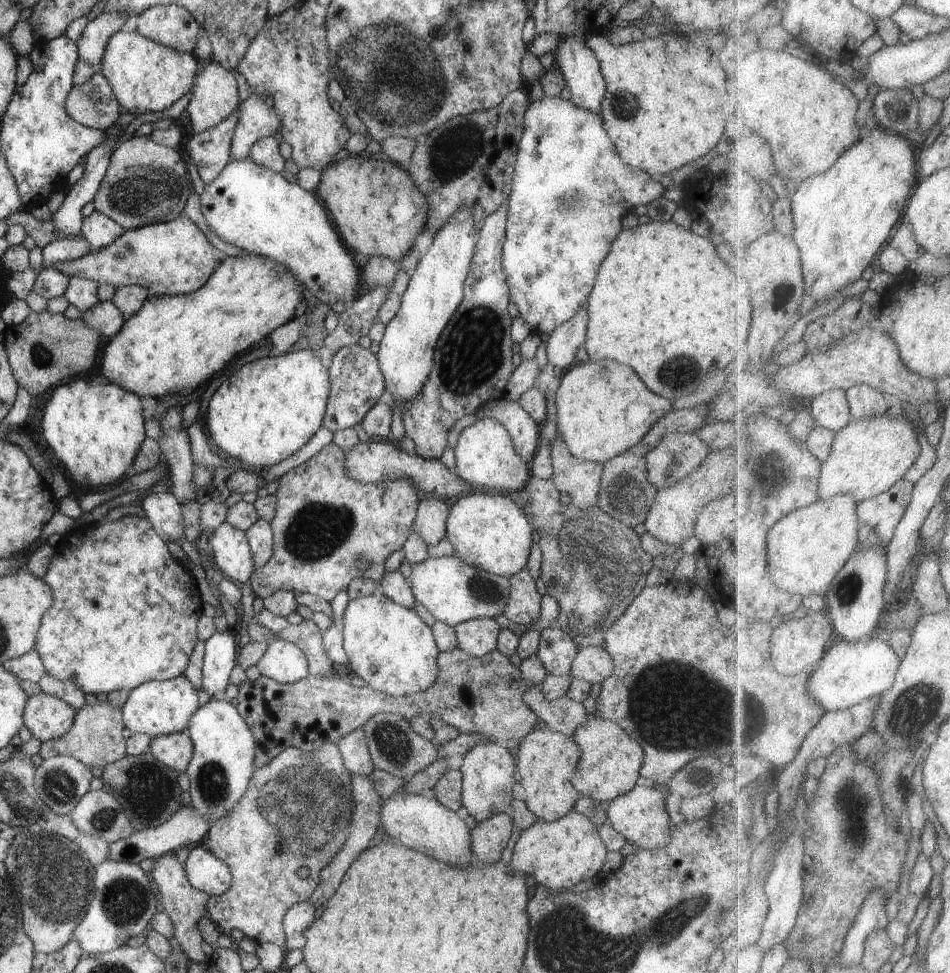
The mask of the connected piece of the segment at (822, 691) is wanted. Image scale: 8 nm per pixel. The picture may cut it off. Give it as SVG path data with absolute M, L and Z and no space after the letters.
M838 638L837 645L820 661L820 668L811 673L809 692L826 712L845 711L890 691L896 684L902 663L901 656L889 641Z

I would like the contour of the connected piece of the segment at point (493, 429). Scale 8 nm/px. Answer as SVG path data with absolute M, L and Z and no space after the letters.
M478 419L466 427L459 435L455 451L455 473L464 482L482 488L482 491L516 494L527 483L531 473L530 463L526 462L515 449L510 433L496 419Z

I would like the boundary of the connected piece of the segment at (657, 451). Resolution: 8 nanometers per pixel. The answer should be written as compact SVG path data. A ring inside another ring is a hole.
M674 433L645 454L647 479L654 490L671 487L708 456L709 448L696 433Z

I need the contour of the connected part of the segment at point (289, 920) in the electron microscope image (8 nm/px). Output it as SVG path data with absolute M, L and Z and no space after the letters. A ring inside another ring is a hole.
M304 901L290 907L283 918L283 929L285 932L285 948L286 952L291 950L303 950L306 939L304 930L315 921L314 905L308 901Z

